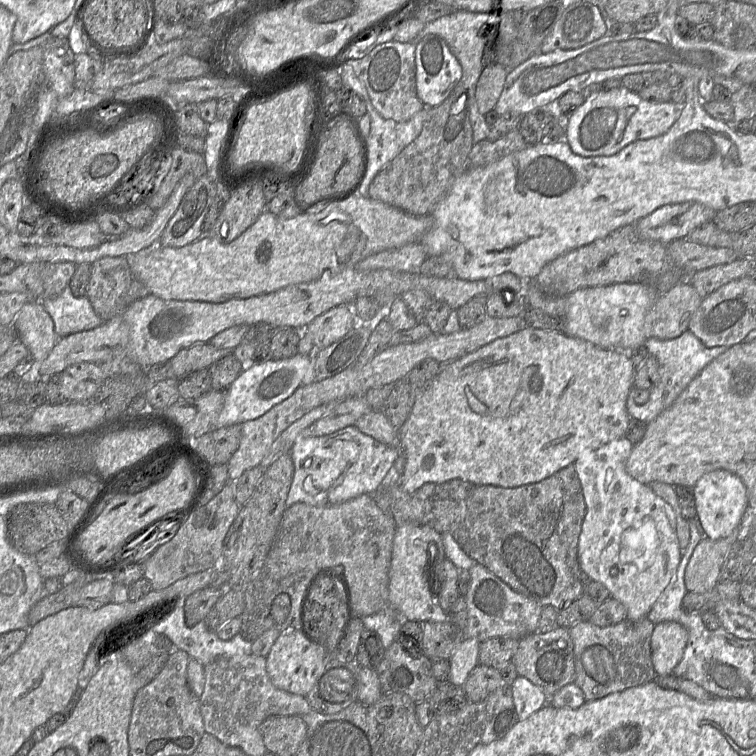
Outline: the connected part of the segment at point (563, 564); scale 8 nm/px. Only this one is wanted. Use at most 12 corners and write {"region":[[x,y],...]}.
{"region":[[573,463],[475,486],[452,535],[512,589],[561,610],[585,592]]}

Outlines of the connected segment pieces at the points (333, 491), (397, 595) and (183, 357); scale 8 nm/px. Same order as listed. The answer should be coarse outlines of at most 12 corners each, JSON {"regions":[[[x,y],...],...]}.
{"regions":[[[354,425],[300,439],[286,509],[398,484],[400,449]],[[398,523],[389,606],[405,621],[446,622],[438,602],[442,533]],[[209,343],[181,349],[169,360],[179,380],[232,353]]]}

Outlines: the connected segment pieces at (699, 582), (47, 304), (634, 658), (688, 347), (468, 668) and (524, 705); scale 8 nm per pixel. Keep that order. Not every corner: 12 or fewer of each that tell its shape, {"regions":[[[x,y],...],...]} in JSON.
{"regions":[[[739,528],[726,538],[706,534],[688,558],[688,592],[705,593],[720,580]],[[69,285],[40,301],[57,336],[91,330],[102,323],[87,296]],[[647,617],[569,628],[586,701],[655,680]],[[692,332],[648,338],[659,379],[650,398],[628,398],[631,418],[646,424],[729,347],[705,346]],[[464,638],[450,662],[449,682],[463,687],[480,664],[481,642]],[[528,679],[511,684],[520,720],[549,703],[549,696]]]}

